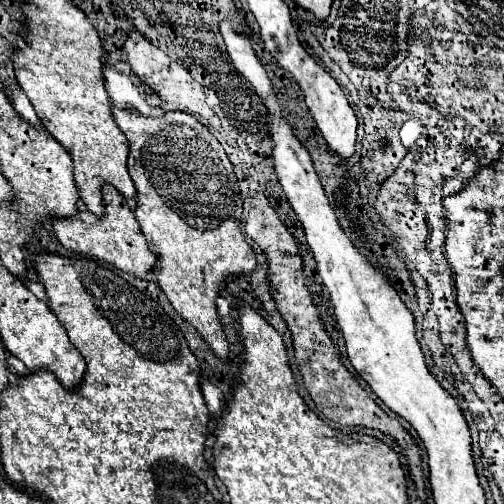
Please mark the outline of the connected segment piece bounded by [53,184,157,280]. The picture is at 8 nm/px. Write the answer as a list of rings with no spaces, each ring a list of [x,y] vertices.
[[[109,184],[103,186],[103,202],[105,202],[105,216],[97,218],[87,210],[79,210],[71,220],[53,220],[53,230],[57,240],[77,254],[85,254],[93,260],[103,260],[135,278],[151,280],[153,268],[157,264],[157,256],[149,250],[147,240],[135,220],[135,214],[127,200]]]

